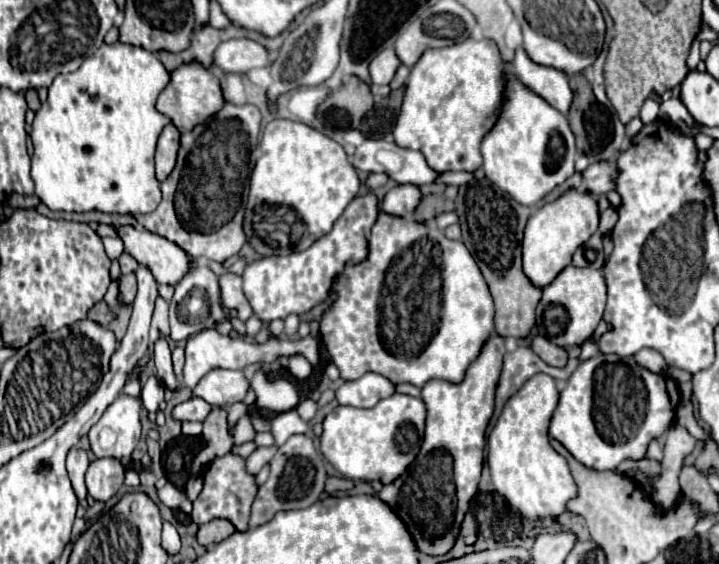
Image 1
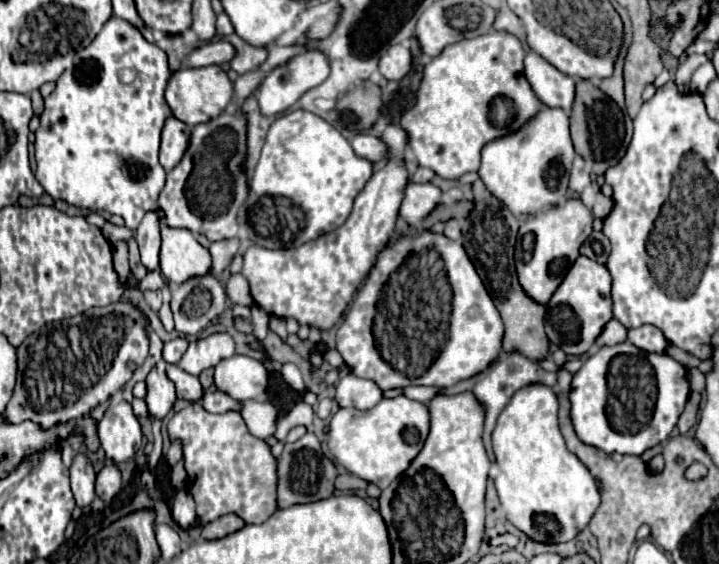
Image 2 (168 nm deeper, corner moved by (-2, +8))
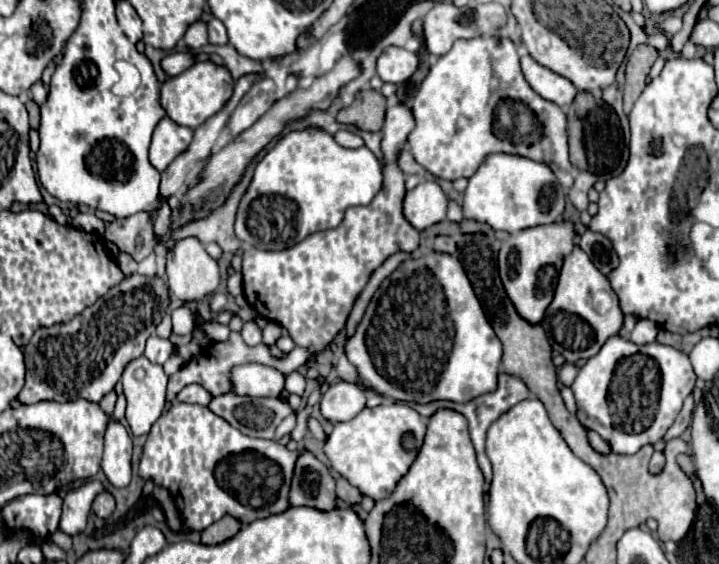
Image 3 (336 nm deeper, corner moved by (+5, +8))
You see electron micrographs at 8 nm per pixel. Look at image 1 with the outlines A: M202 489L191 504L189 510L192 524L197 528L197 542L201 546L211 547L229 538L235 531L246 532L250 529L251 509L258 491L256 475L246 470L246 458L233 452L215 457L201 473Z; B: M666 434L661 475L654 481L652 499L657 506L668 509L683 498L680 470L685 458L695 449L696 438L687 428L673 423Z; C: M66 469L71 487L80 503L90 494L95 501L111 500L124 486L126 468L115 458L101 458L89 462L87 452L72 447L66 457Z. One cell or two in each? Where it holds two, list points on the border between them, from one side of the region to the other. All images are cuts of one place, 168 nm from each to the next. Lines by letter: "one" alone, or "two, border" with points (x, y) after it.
A: two, border (195, 526), (210, 519), (224, 518), (236, 530)
B: one
C: two, border (90, 462), (85, 472), (85, 487), (88, 493)

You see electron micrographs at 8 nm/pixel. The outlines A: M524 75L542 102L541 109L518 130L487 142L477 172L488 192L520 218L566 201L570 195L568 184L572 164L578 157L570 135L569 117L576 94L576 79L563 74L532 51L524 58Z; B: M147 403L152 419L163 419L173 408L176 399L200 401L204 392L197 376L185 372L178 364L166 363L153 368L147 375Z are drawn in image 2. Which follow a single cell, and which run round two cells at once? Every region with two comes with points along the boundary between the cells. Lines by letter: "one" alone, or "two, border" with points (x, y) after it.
A: two, border (542, 105), (558, 106), (568, 114)
B: two, border (165, 366), (164, 371), (175, 388), (176, 398)

